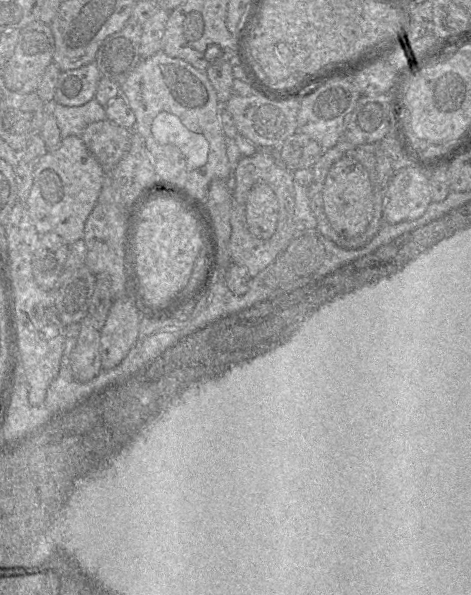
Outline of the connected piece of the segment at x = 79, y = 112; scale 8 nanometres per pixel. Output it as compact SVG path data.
M93 98L81 106L68 107L58 103L46 103L60 130L61 138L71 135L81 137L83 130L91 123L106 119L105 107Z

